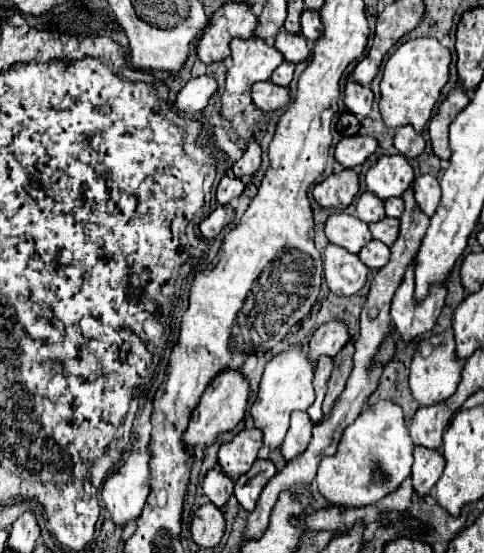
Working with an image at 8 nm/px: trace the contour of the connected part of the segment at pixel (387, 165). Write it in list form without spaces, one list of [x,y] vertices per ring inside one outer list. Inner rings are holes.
[[[381,155],[373,167],[365,173],[367,189],[379,199],[399,197],[415,179],[413,167],[403,155]]]

